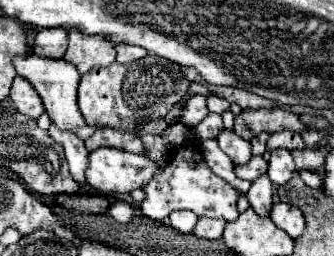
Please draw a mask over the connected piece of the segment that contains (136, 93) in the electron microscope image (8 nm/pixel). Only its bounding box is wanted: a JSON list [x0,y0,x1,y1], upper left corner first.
[79,54,189,132]

